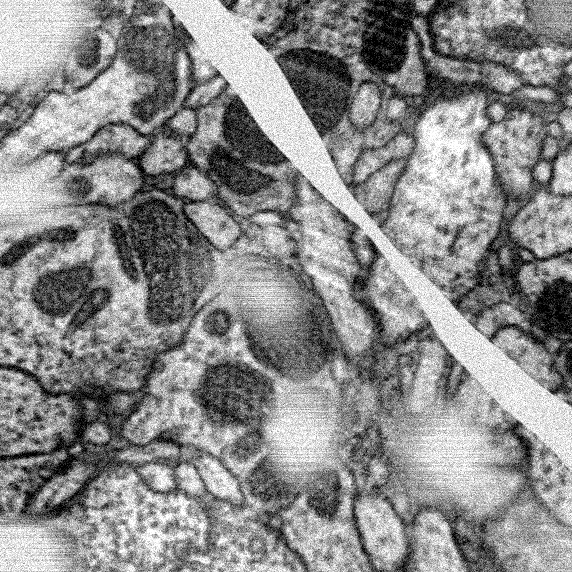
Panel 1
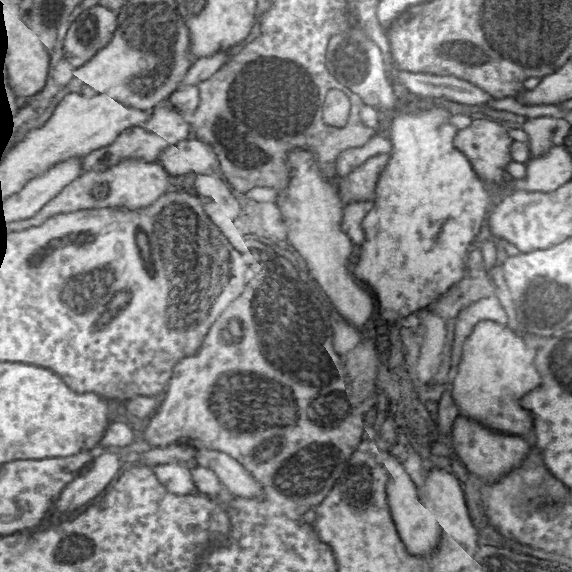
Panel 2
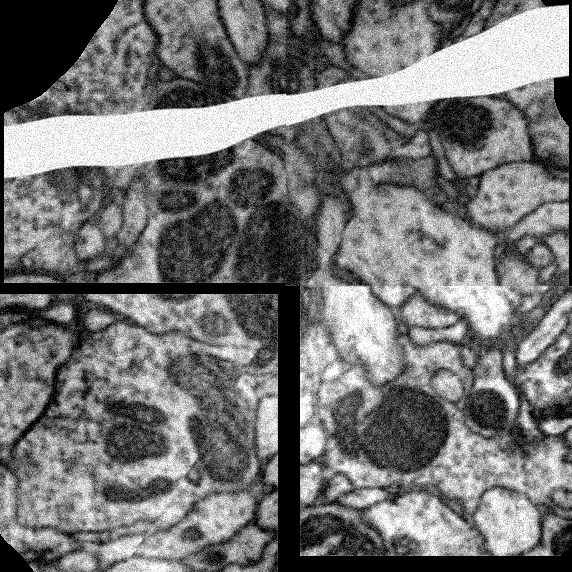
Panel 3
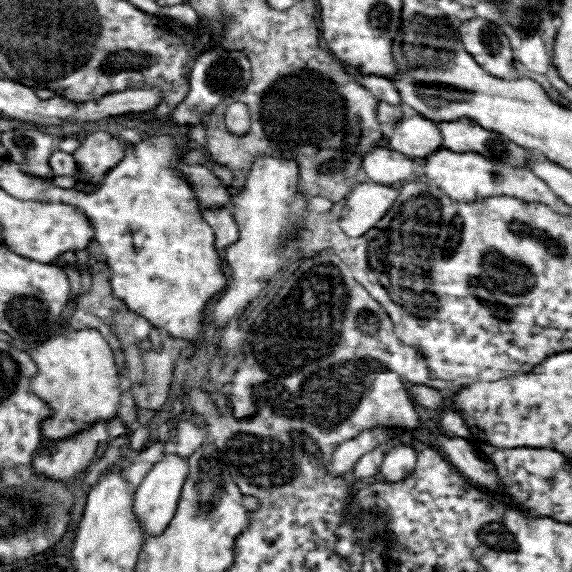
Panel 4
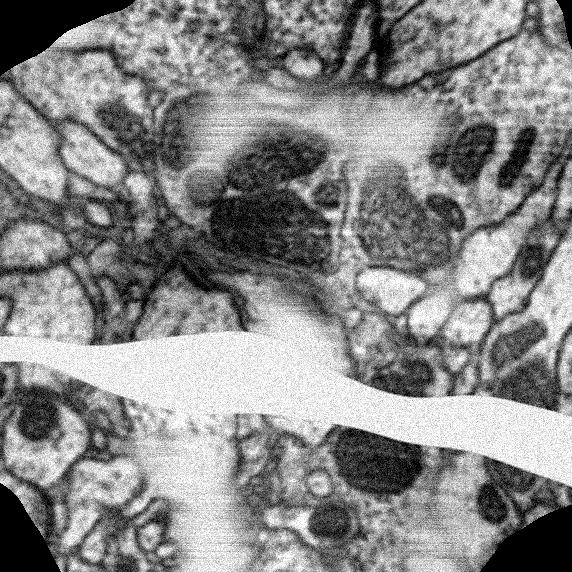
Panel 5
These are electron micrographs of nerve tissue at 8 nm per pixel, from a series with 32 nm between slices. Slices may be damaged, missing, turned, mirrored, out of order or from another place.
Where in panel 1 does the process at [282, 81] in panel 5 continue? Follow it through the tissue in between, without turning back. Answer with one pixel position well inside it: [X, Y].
[189, 480]

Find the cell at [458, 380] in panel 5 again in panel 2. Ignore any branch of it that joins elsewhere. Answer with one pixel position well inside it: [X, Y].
[203, 70]

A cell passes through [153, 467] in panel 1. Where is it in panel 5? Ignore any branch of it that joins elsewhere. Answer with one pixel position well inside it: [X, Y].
[305, 65]

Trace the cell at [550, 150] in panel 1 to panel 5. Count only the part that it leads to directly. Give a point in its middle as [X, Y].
[150, 535]

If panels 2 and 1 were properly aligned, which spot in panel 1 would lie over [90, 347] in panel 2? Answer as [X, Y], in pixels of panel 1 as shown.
[64, 348]

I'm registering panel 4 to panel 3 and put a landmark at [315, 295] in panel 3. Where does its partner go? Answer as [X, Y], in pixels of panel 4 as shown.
[280, 274]

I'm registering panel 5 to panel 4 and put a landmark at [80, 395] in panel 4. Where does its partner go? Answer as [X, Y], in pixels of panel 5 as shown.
[44, 297]

